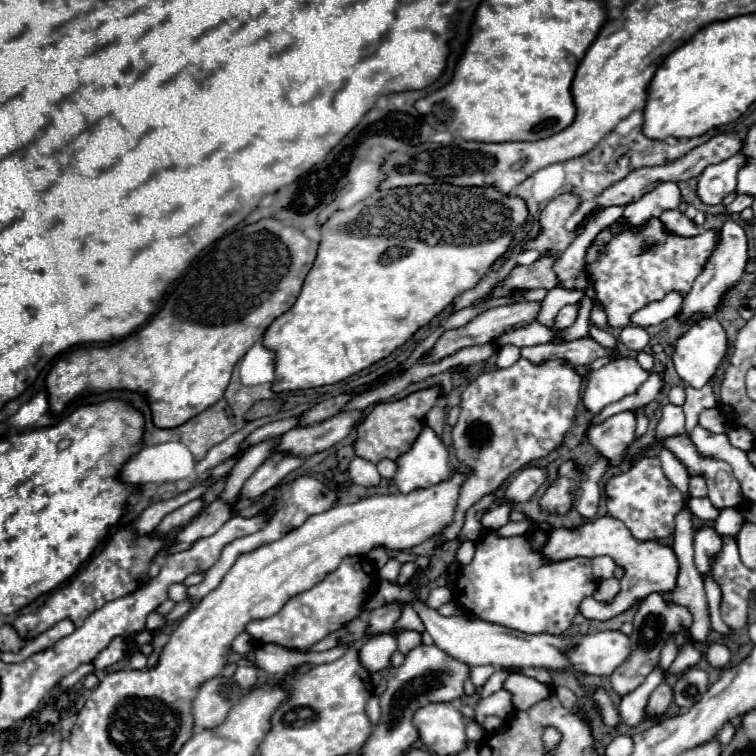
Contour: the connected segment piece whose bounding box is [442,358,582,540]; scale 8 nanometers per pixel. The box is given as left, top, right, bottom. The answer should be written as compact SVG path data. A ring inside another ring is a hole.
M520 358L514 366L480 374L468 384L462 392L460 418L452 428L454 450L464 464L468 478L460 488L454 522L444 528L442 540L458 536L466 510L484 494L498 490L510 474L548 456L556 446L560 446L564 434L574 422L580 388L582 376L566 360L530 364L526 358Z

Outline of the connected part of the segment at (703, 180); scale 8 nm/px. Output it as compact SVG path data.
M742 152L722 160L720 164L710 164L698 176L698 196L706 204L720 204L724 196L736 192L736 176L746 164Z

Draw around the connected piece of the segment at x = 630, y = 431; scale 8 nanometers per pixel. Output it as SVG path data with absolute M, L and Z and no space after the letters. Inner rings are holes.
M628 410L610 416L598 426L592 426L588 430L588 440L596 446L598 454L610 460L610 464L620 464L626 458L630 444L634 442L634 430L636 414Z

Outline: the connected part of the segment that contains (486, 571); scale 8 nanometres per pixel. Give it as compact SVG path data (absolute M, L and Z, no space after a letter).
M496 530L484 532L476 544L474 560L460 568L454 602L482 620L524 634L562 634L578 614L578 604L596 590L598 580L592 576L588 558L552 562L546 560L542 548L532 548L530 538L504 538Z

